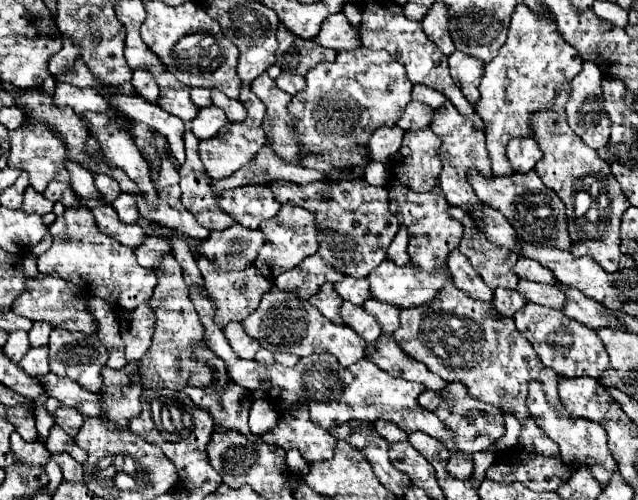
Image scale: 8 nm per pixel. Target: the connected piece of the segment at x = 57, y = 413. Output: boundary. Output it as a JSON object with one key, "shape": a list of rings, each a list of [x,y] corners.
{"shape":[[[53,397],[45,399],[45,409],[53,415],[53,419],[57,421],[57,425],[69,433],[71,437],[75,437],[85,421],[85,417],[81,417],[81,413],[77,413],[75,409],[65,409],[65,405],[61,405],[59,401],[53,401]]]}

